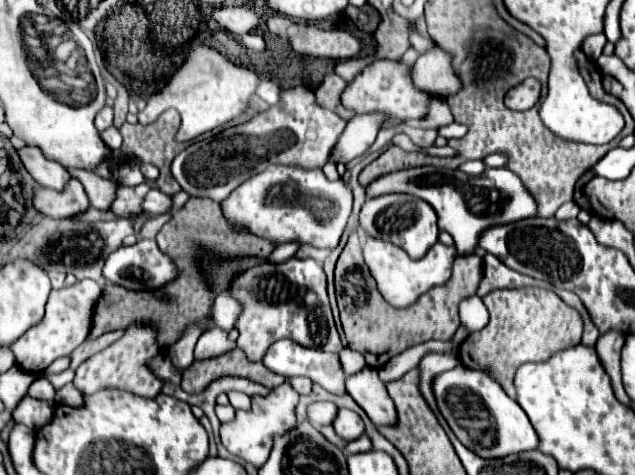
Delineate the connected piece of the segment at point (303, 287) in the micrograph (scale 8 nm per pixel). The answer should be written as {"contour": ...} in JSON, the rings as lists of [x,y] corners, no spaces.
{"contour":[[[295,257],[279,265],[261,261],[235,277],[231,289],[243,303],[243,313],[237,321],[237,347],[245,351],[247,359],[261,361],[267,347],[279,339],[291,339],[303,347],[329,353],[339,353],[343,349],[329,307],[327,277],[317,261]]]}

